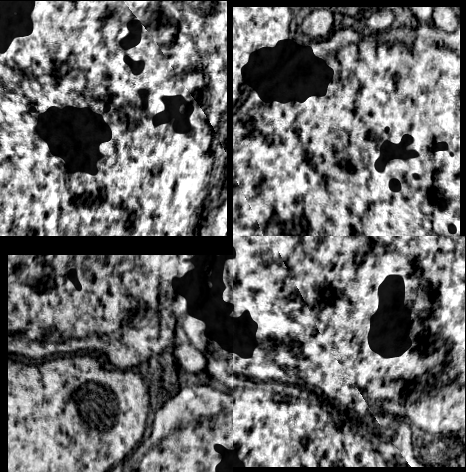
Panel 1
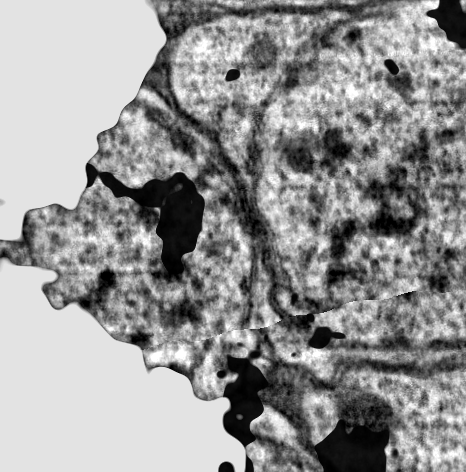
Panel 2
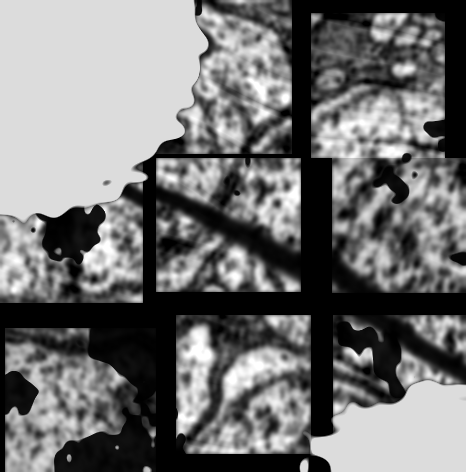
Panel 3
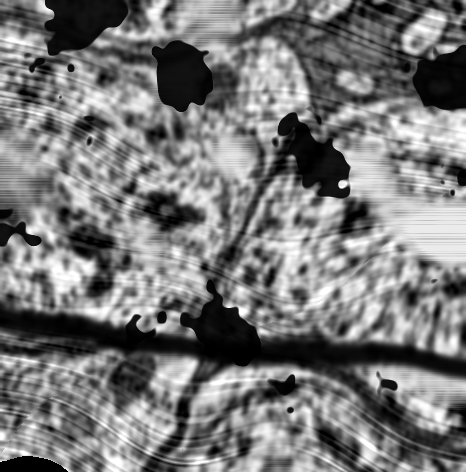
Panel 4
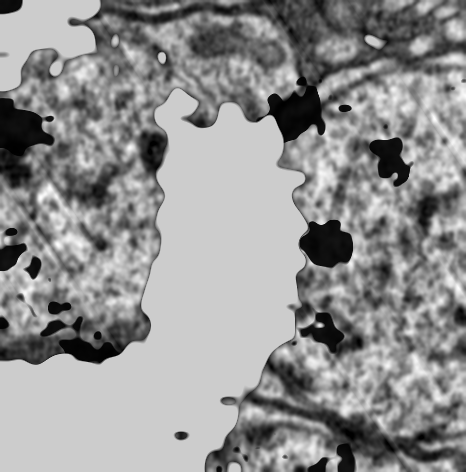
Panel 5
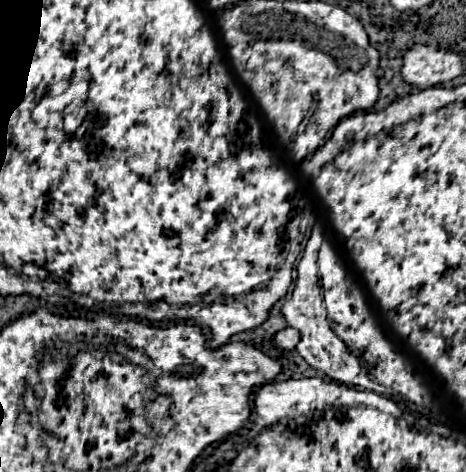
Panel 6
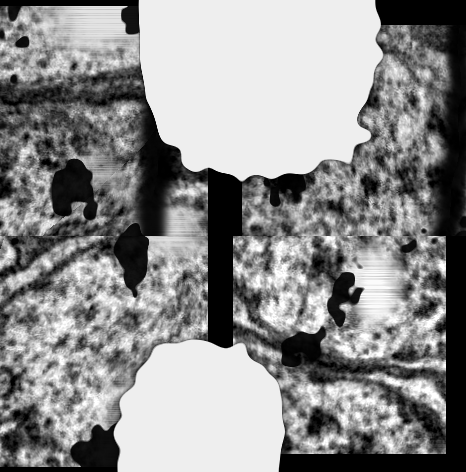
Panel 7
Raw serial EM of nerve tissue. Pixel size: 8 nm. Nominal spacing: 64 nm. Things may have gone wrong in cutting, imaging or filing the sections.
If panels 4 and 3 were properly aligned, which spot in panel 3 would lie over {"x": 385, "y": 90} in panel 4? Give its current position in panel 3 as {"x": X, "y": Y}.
{"x": 357, "y": 77}

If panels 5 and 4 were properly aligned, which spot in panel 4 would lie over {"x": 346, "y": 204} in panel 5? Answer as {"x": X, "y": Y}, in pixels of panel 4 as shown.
{"x": 353, "y": 235}

